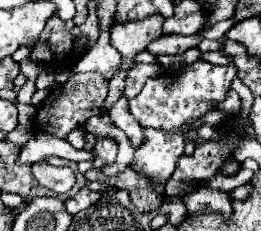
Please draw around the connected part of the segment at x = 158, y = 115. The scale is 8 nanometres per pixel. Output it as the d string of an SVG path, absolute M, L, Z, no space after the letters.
M194 62L180 74L162 74L154 80L148 80L142 92L130 100L130 112L144 128L156 128L166 134L174 134L182 130L184 132L184 153L191 156L195 146L188 139L190 126L194 124L194 120L198 120L208 110L212 110L216 102L226 98L226 92L230 90L230 82L234 76L236 76L236 68L232 64L214 66L208 62Z

